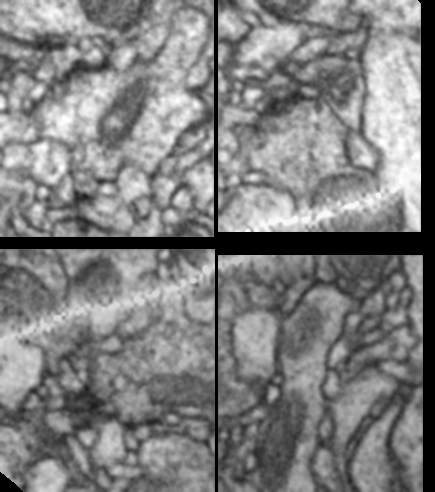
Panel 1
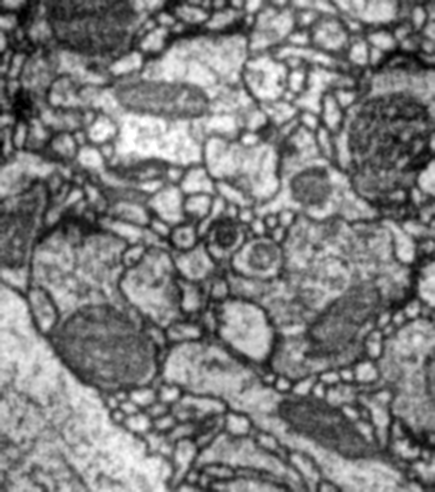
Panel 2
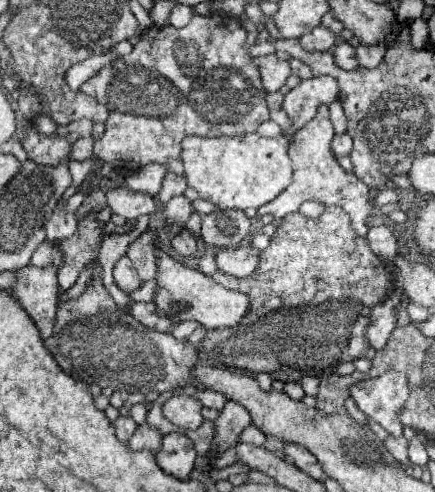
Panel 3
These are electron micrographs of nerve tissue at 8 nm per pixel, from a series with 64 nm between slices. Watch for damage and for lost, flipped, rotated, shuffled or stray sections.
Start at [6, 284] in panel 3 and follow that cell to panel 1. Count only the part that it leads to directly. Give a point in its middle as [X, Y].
[300, 143]

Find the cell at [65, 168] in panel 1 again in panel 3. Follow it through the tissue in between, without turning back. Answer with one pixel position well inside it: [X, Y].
[273, 72]

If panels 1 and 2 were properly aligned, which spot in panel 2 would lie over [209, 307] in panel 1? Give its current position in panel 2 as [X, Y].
[273, 276]

